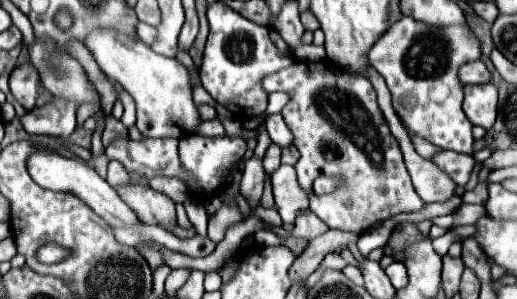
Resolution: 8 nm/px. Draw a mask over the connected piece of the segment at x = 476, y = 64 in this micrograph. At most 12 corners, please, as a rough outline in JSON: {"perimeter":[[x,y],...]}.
{"perimeter":[[484,62],[462,64],[462,84],[482,84],[490,80]]}

